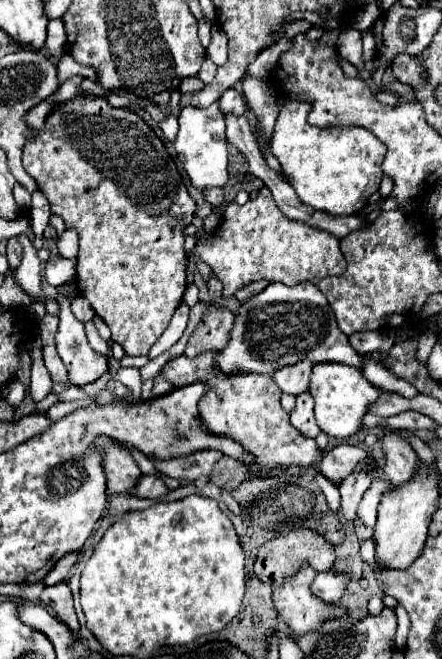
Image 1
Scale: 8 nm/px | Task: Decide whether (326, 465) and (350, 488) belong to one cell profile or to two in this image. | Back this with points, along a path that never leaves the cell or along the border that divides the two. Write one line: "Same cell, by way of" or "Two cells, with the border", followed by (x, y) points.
Two cells, with the border (338, 484), (341, 484), (346, 479), (346, 476), (353, 474), (358, 469), (358, 466), (360, 466), (360, 464), (363, 464), (364, 462), (375, 463)

